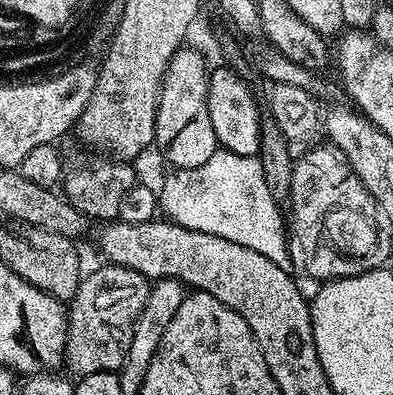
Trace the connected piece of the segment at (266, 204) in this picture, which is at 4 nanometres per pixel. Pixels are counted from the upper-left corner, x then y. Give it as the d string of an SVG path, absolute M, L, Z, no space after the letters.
M219 147L210 160L195 169L174 168L167 172L161 187L158 188L157 210L169 222L183 225L184 228L198 230L201 233L224 237L237 245L254 249L269 260L275 261L280 268L290 272L291 259L287 246L287 225L280 204L275 202L264 180L263 165L260 156L237 154Z

